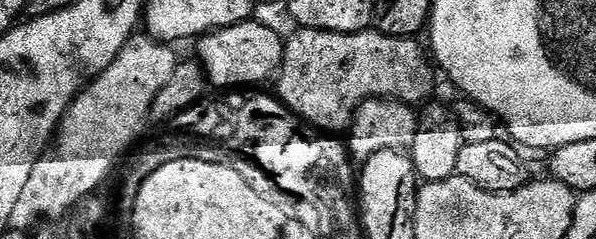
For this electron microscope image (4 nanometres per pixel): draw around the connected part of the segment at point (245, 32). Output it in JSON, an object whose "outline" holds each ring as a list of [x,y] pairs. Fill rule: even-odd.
{"outline":[[[253,18],[244,21],[240,25],[228,26],[227,28],[211,32],[204,35],[197,41],[198,53],[197,59],[202,65],[202,69],[206,71],[207,81],[211,85],[214,84],[218,88],[234,88],[230,90],[238,90],[241,84],[258,84],[261,80],[266,80],[277,73],[282,63],[282,50],[284,47],[283,37],[272,34],[272,30],[268,30],[268,26],[260,26]]]}

